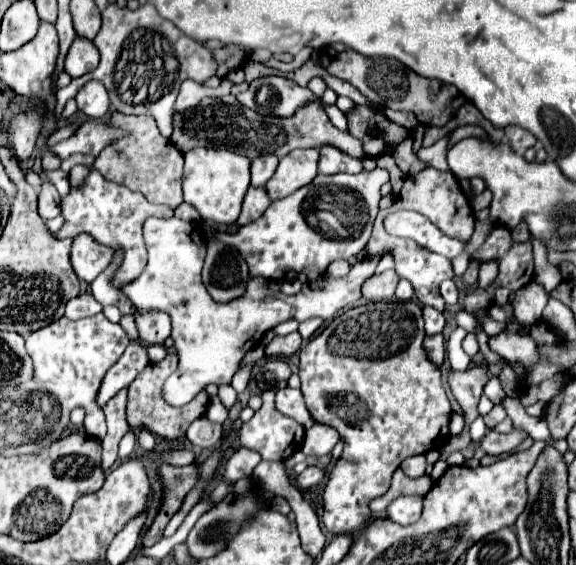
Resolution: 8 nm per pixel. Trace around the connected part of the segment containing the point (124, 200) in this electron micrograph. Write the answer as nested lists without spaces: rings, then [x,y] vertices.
[[[92,168],[90,174],[84,178],[84,182],[76,188],[70,188],[70,192],[62,198],[64,224],[54,236],[56,238],[74,238],[82,232],[88,232],[100,244],[106,244],[114,252],[122,250],[124,252],[122,264],[116,268],[114,276],[112,276],[112,286],[122,288],[122,286],[130,284],[132,280],[136,280],[146,266],[146,248],[142,242],[142,224],[152,214],[170,214],[172,216],[172,208],[154,206],[144,198],[144,194],[128,190],[126,186],[120,186],[120,184],[108,182],[108,180],[104,180],[104,176],[98,170]]]

